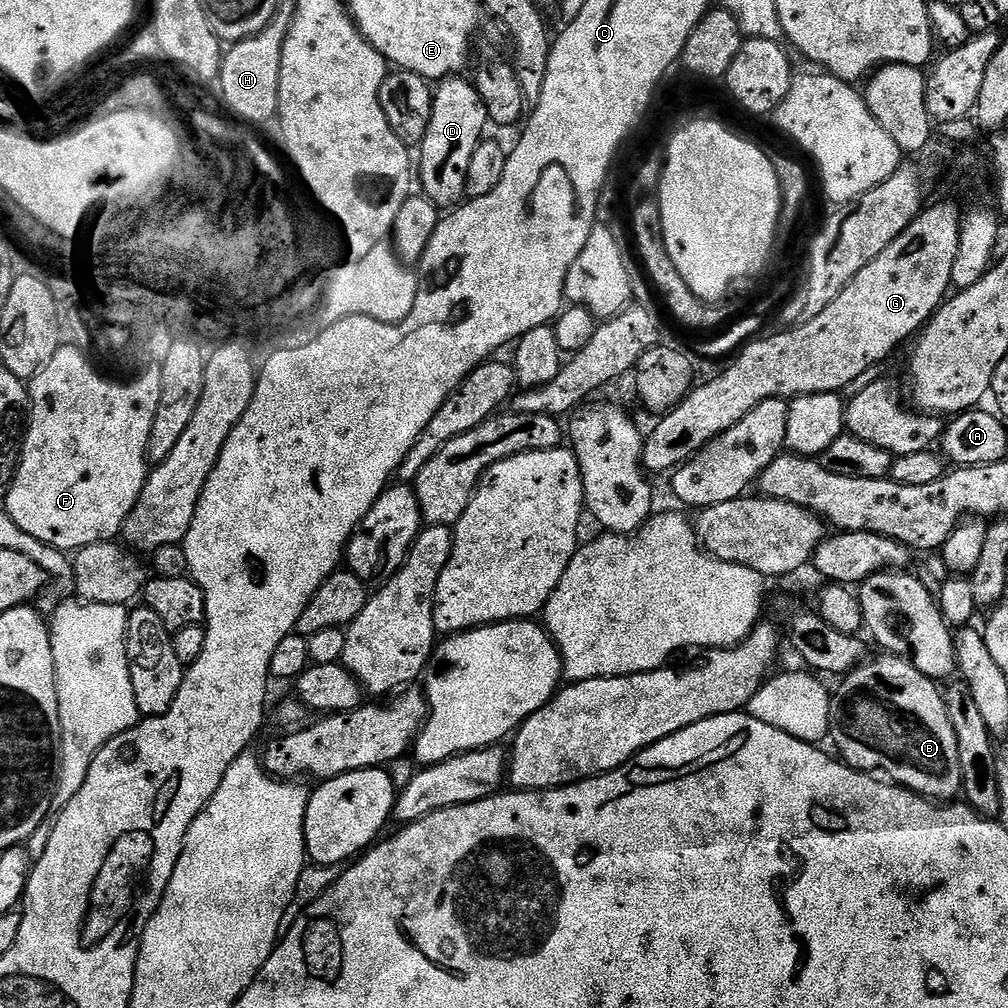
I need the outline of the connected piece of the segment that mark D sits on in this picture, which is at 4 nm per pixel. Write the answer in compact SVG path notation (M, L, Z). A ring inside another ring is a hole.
M449 78L435 85L430 122L418 145L418 184L424 187L423 195L438 209L451 209L465 199L470 158L474 158L476 148L485 135L484 127L489 127L489 124L488 111L475 83L468 81L467 84L464 78Z

